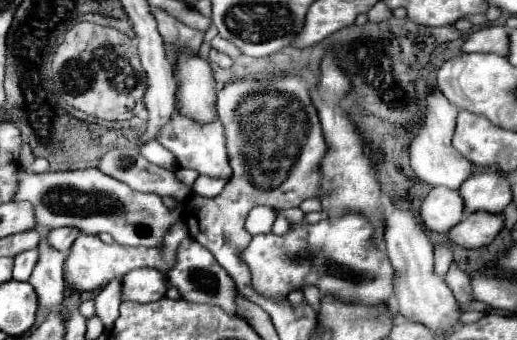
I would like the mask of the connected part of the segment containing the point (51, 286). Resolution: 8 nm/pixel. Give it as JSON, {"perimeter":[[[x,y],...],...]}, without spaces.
{"perimeter":[[[46,234],[42,236],[40,244],[38,244],[38,252],[40,258],[36,262],[36,268],[30,276],[30,284],[34,286],[36,294],[38,294],[38,308],[40,310],[56,310],[62,302],[62,294],[64,294],[64,260],[66,254],[60,250],[54,250],[48,240]]]}

